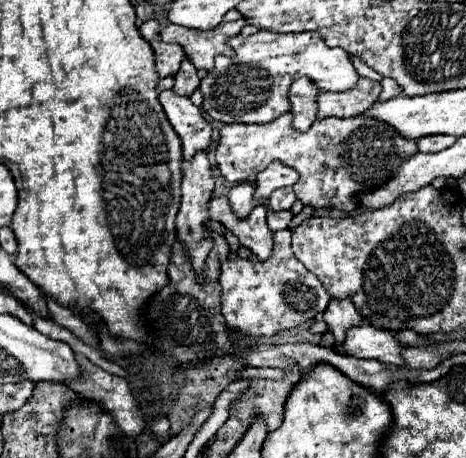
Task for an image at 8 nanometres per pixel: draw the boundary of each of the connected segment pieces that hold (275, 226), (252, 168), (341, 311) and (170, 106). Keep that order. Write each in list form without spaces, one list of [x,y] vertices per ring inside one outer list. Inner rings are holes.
[[[268,208],[268,228],[270,230],[284,230],[288,228],[292,220],[292,212],[290,210],[280,210],[280,212],[274,212],[272,208]]]
[[[290,112],[266,124],[222,124],[216,148],[220,174],[228,182],[246,182],[266,170],[268,162],[278,160],[300,174],[294,192],[304,206],[352,212],[358,208],[356,196],[360,192],[388,182],[398,166],[418,152],[414,140],[402,138],[392,126],[366,116],[316,120],[308,132],[298,132],[290,126]]]
[[[330,300],[322,318],[328,324],[328,330],[334,334],[334,340],[336,340],[334,348],[338,352],[342,352],[346,328],[348,326],[360,326],[360,322],[364,322],[364,318],[356,312],[356,308],[350,300]]]
[[[166,90],[160,94],[160,104],[182,140],[184,160],[192,160],[198,152],[210,148],[212,126],[202,116],[202,110],[190,102],[190,98],[176,96],[172,90]]]

